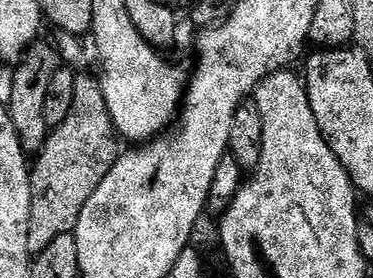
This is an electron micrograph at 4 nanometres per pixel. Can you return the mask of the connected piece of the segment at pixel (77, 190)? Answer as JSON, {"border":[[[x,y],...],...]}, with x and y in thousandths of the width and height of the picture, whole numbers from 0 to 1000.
{"border":[[[212,263],[204,331],[193,342],[193,392],[182,399],[172,446],[137,464],[118,532],[86,583],[86,748],[75,791],[75,892],[83,917],[118,906],[118,892],[129,892],[129,878],[158,849],[196,842],[214,791],[214,763],[225,763],[225,734],[236,734],[247,691],[268,676],[279,633],[290,633],[311,590],[322,550],[316,511],[322,486],[300,446],[271,291],[249,263]]]}

